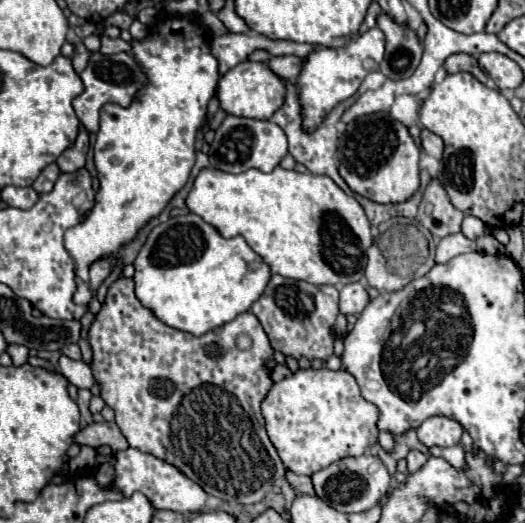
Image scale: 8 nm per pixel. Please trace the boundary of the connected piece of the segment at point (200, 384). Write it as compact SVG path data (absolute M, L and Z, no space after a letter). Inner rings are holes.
M120 277L108 289L106 303L92 323L88 341L94 351L92 371L102 387L102 399L114 409L116 425L122 429L130 447L168 461L208 495L228 503L258 503L272 489L274 481L286 473L268 439L260 413L260 401L272 387L272 379L264 369L264 363L272 359L272 347L254 313L246 311L220 329L208 331L204 337L192 337L152 317L136 301L134 281ZM240 333L252 337L250 351L236 347Z

